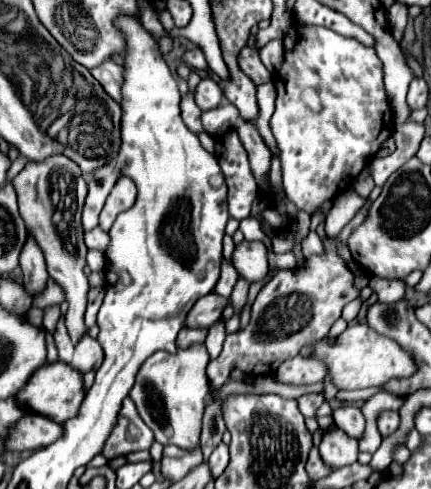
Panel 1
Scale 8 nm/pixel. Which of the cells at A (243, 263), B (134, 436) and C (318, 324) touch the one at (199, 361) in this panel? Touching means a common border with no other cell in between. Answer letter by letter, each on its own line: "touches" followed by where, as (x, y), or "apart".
A: apart
B: touches (142, 418)
C: touches (207, 375)

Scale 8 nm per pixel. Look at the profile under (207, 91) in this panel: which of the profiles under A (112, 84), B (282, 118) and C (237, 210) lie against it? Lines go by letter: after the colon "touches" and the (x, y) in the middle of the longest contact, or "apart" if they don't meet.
A: apart
B: apart
C: touches (214, 107)

